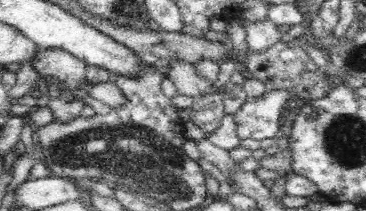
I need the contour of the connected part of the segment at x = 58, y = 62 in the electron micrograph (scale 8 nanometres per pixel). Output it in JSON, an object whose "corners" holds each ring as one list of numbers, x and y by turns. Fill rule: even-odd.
{"corners":[[42,48,33,58,35,72,41,77,52,76,65,82,69,89,81,89,88,65,59,48]]}

